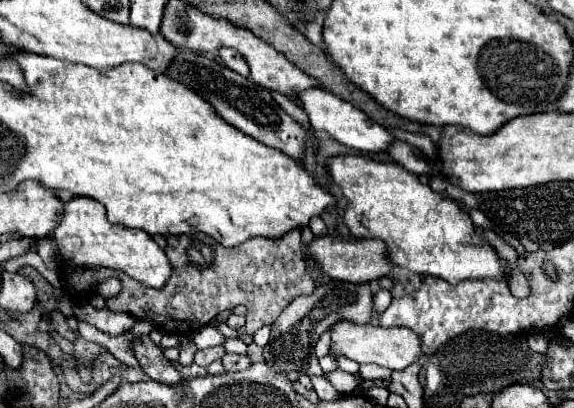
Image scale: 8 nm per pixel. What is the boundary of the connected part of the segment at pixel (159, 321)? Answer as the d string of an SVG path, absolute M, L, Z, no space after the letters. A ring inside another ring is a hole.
M289 231L279 241L269 241L263 237L249 239L237 247L225 249L215 239L205 235L181 235L181 239L167 239L165 255L171 261L173 273L165 287L149 289L129 275L115 269L93 269L79 267L65 259L59 259L57 271L61 277L61 289L71 299L83 299L89 287L99 287L101 281L109 277L121 279L121 291L107 299L109 311L123 311L135 319L151 321L163 333L177 337L191 337L195 331L211 323L219 313L233 309L237 305L247 307L245 330L253 335L259 327L275 323L281 311L299 295L311 295L315 283L305 267L305 255L301 245L301 233ZM69 283L69 285L67 285Z

